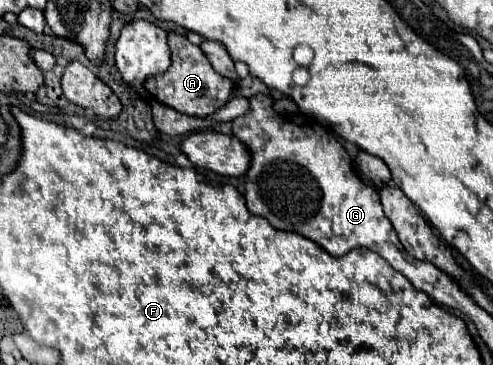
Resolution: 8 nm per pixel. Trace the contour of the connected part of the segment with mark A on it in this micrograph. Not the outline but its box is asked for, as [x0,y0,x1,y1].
[146,31,236,117]

